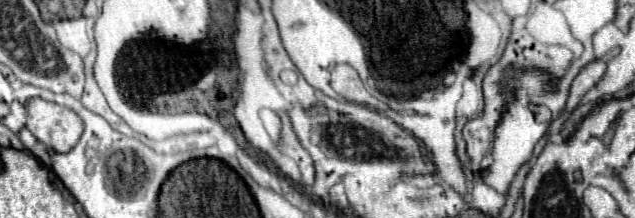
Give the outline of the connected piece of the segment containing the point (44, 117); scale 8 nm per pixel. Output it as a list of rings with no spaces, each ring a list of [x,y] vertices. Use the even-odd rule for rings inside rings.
[[[45,99],[27,101],[25,127],[49,153],[69,153],[83,135],[83,121],[77,113]]]

